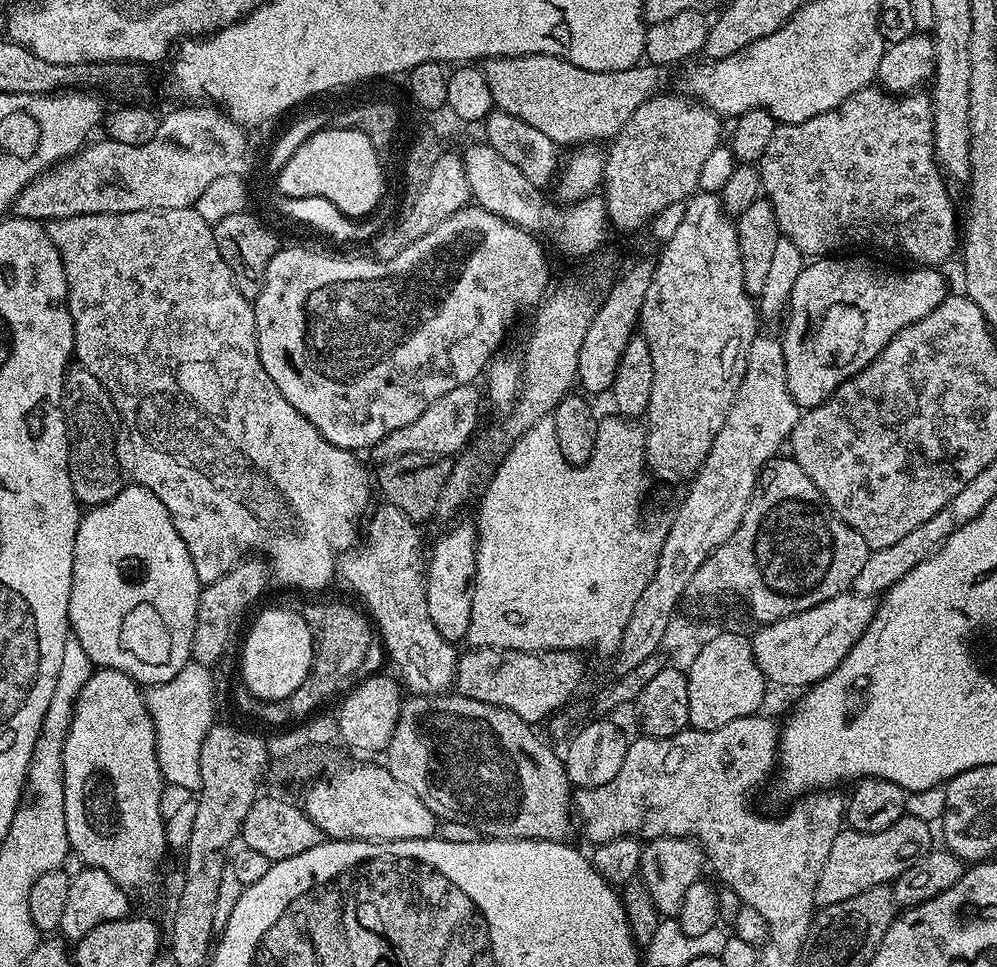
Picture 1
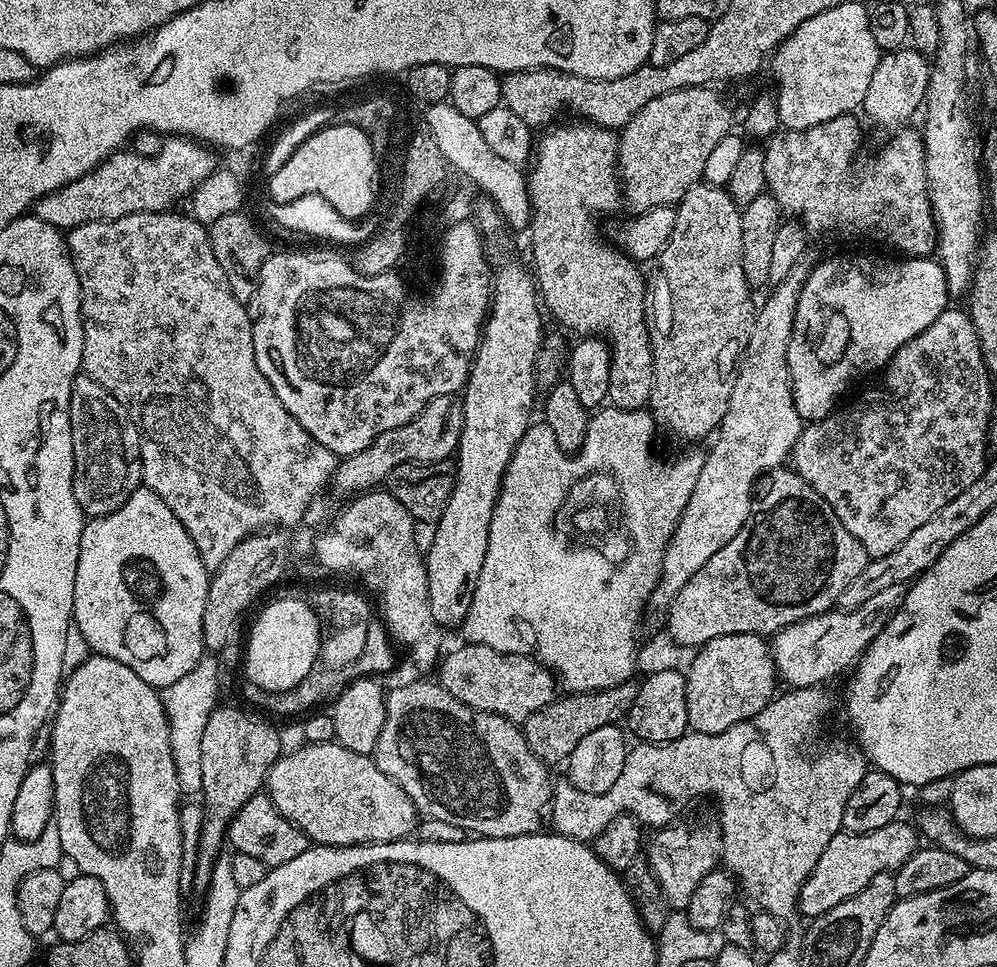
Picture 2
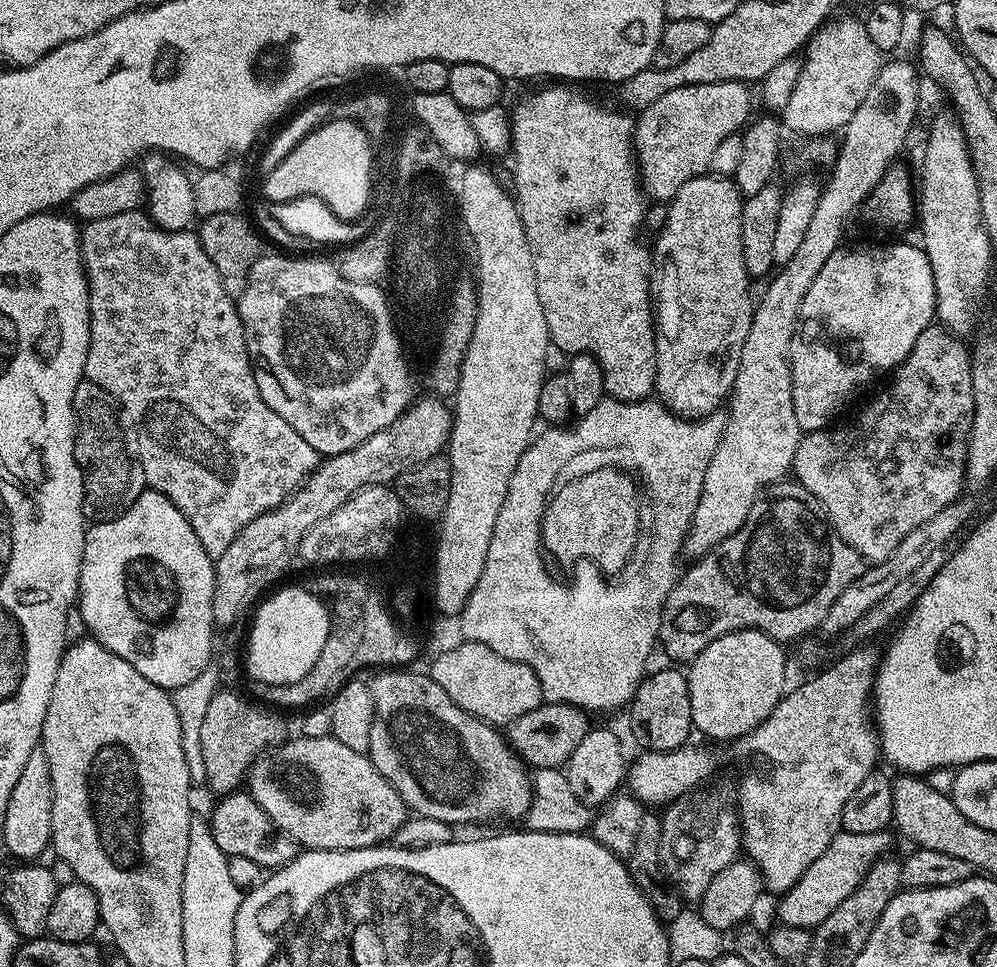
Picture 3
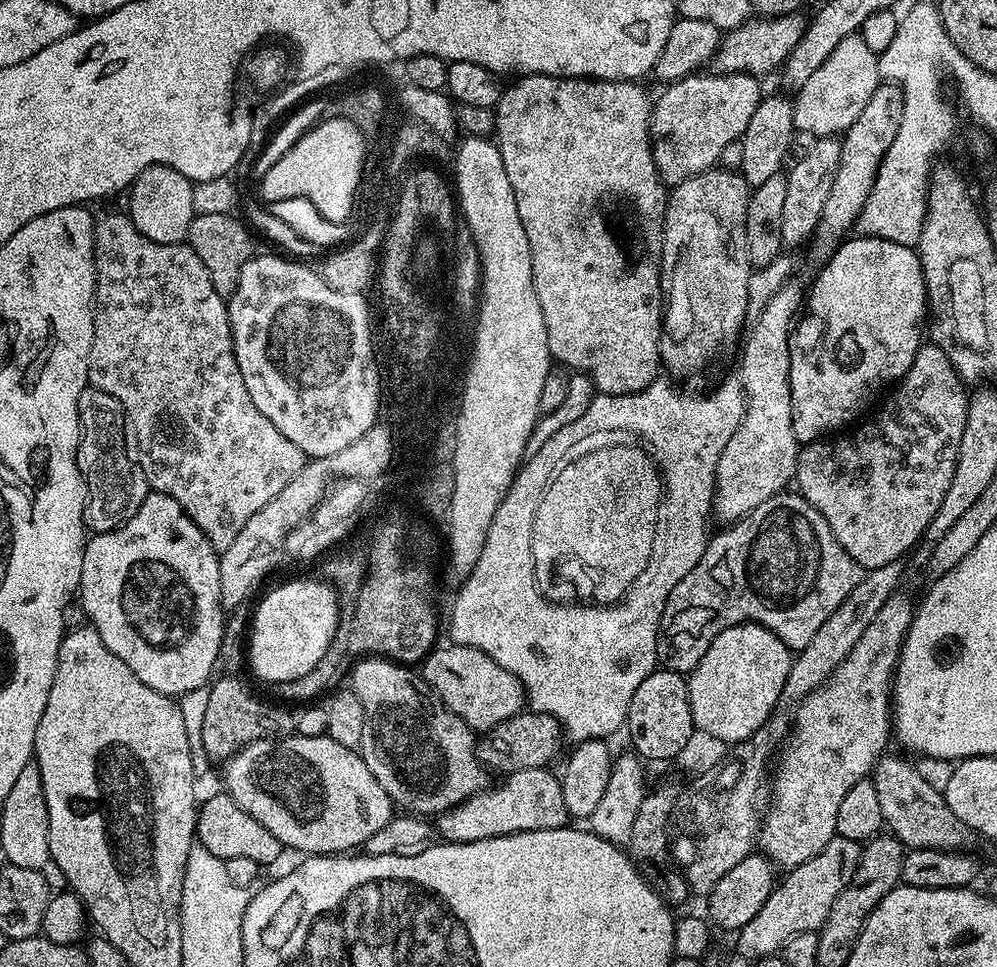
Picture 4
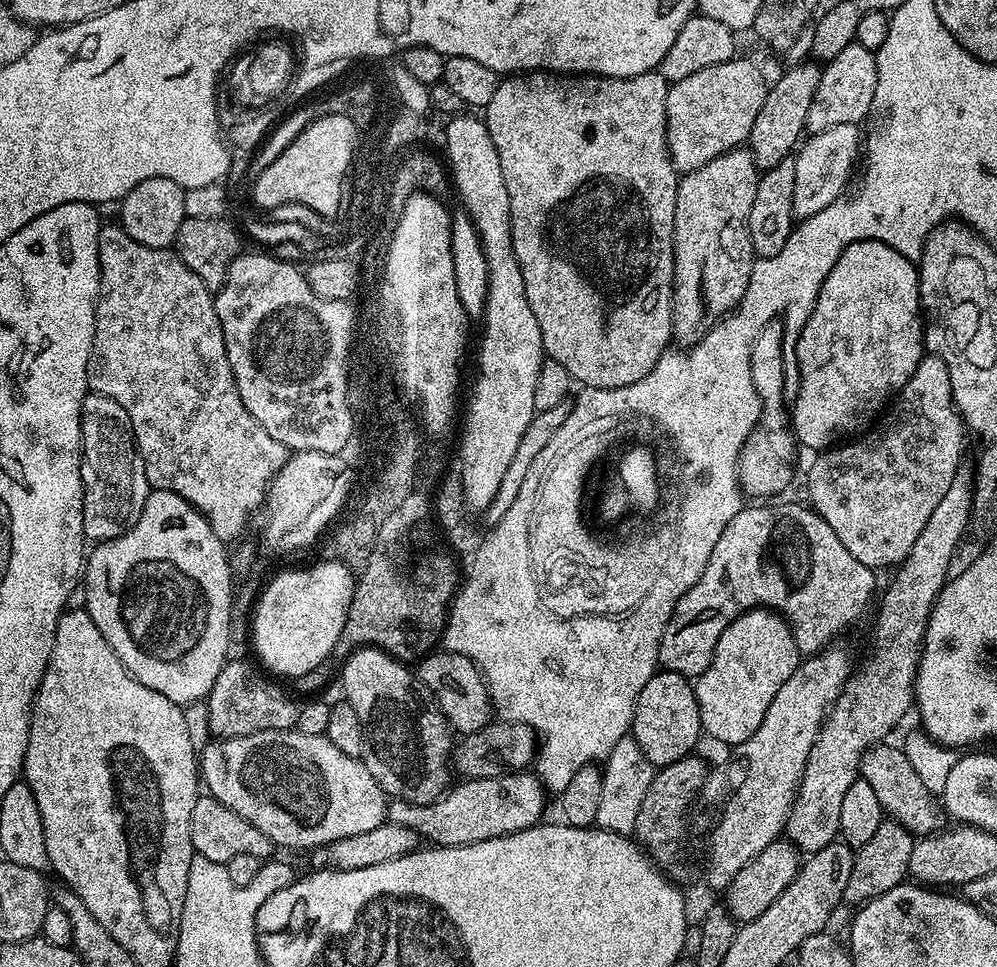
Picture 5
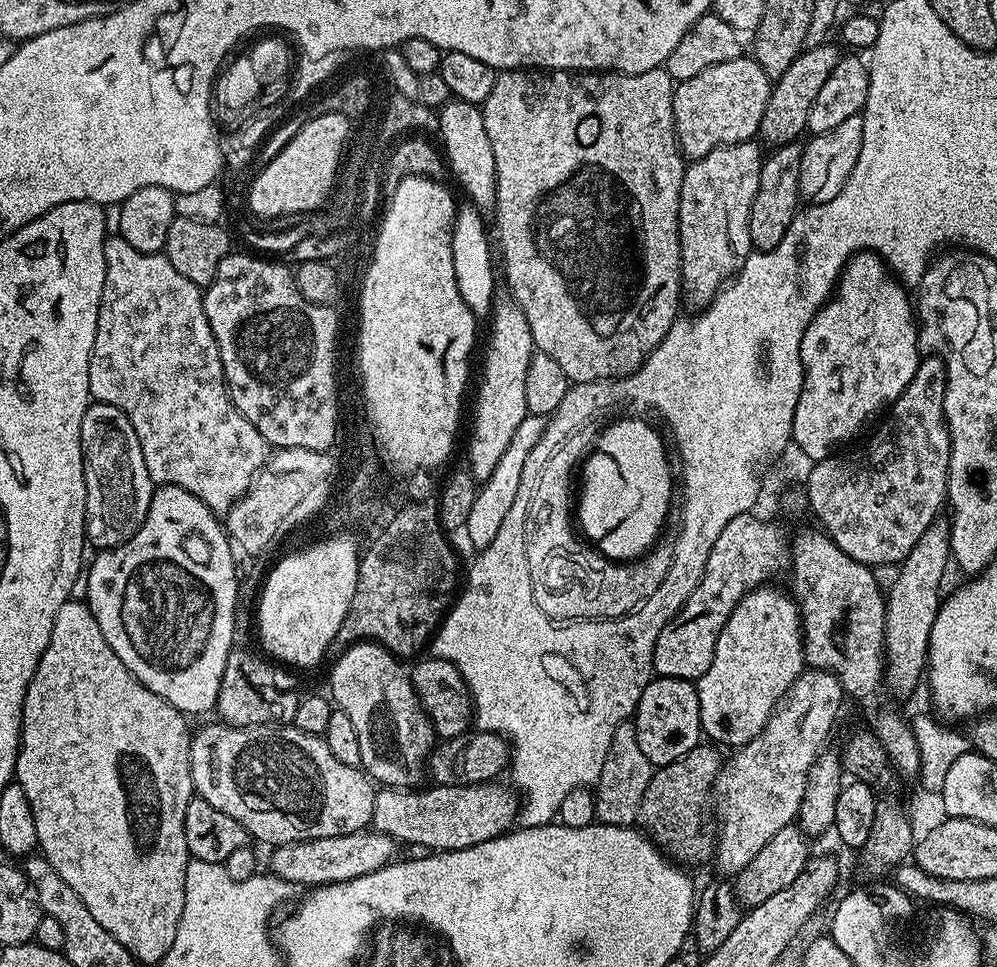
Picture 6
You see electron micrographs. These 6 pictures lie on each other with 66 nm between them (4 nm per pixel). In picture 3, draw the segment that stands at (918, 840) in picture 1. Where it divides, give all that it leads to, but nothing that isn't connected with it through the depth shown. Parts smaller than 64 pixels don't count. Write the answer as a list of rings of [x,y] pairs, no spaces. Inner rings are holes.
[[[839,831],[836,837],[822,850],[822,855],[815,862],[810,862],[806,874],[794,882],[790,891],[783,893],[780,900],[779,923],[785,928],[817,928],[830,913],[837,908],[845,898],[850,898],[854,890],[866,878],[870,866],[885,855],[884,852],[892,844],[891,831],[875,832],[874,834],[854,834],[853,832]]]

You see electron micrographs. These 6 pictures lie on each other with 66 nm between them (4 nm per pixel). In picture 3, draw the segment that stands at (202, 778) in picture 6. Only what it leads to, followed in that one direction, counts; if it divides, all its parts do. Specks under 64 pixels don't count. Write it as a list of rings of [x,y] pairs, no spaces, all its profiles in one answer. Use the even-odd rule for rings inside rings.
[[[331,734],[322,738],[297,735],[271,755],[259,757],[248,769],[246,791],[304,850],[375,848],[391,841],[410,815],[398,790],[382,778],[367,755],[342,746]]]

